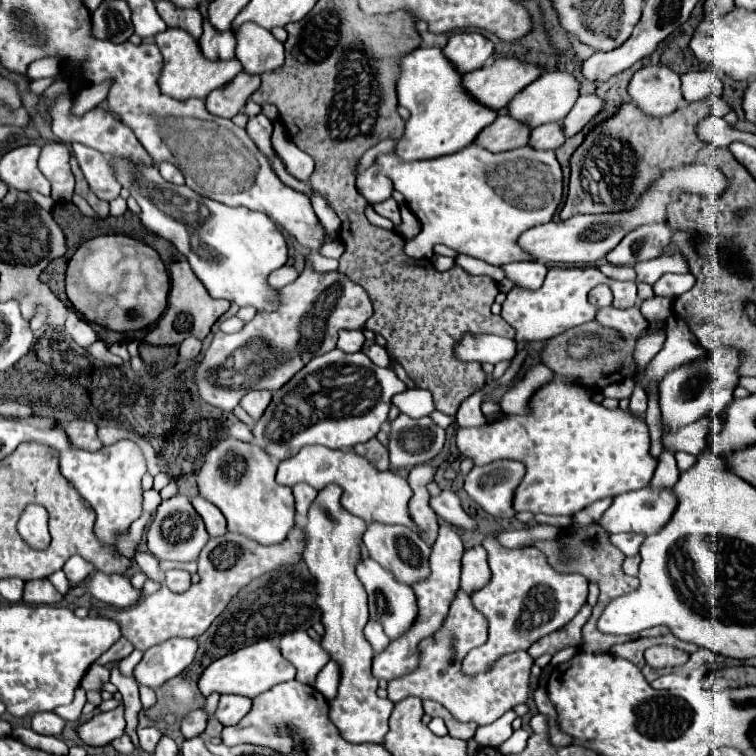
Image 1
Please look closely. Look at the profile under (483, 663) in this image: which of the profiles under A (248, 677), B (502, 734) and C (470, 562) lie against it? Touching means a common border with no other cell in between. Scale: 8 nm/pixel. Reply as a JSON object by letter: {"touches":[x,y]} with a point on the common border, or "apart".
{"A":"apart","B":"apart","C":{"touches":[489,570]}}

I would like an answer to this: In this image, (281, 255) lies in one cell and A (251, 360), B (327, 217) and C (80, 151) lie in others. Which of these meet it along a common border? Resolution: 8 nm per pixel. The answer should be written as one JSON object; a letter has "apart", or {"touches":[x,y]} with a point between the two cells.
{"A":{"touches":[272,309]},"B":"apart","C":{"touches":[113,172]}}

